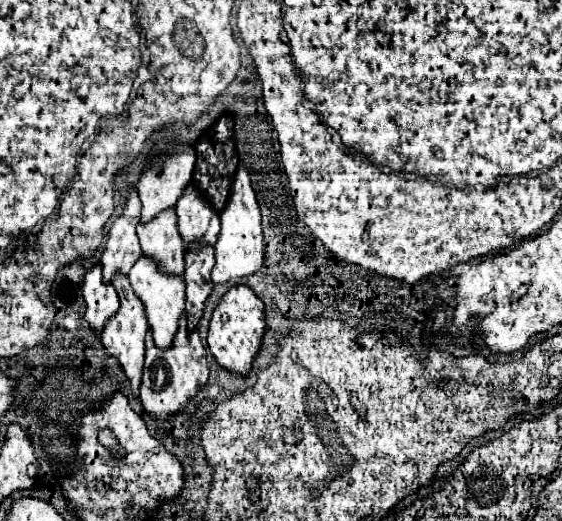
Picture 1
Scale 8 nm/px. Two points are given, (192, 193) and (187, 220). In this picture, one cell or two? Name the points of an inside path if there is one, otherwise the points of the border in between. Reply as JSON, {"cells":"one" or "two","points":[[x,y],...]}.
{"cells":"one","points":[[185,218]]}

